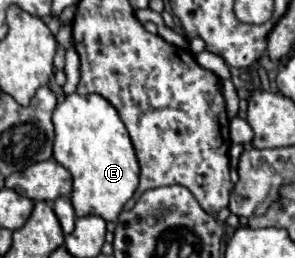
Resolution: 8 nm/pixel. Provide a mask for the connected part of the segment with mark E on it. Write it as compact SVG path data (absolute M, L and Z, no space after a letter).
M72 93L56 107L52 123L56 133L54 159L72 173L70 201L76 217L98 215L106 221L116 221L126 201L134 195L140 175L130 135L116 109L96 93L88 97Z

